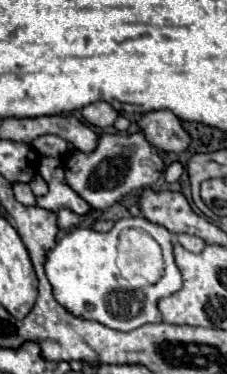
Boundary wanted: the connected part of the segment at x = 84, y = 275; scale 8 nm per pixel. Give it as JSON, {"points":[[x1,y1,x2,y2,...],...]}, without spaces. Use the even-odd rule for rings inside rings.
{"points":[[122,218,114,224,110,232,96,232,92,228,76,228,70,230,58,244,46,254,46,276,52,284,54,298,74,316,84,320,96,320,108,328,116,330,134,330,148,322,162,322,158,312,158,300,164,296,172,296,182,288,182,276,172,256,172,240,170,232,164,226,152,224,146,218],[124,228,142,228,146,230,164,252,164,274,156,284,148,284,144,288,132,288,128,282,120,280,120,272,116,266,116,242,118,234]]}

